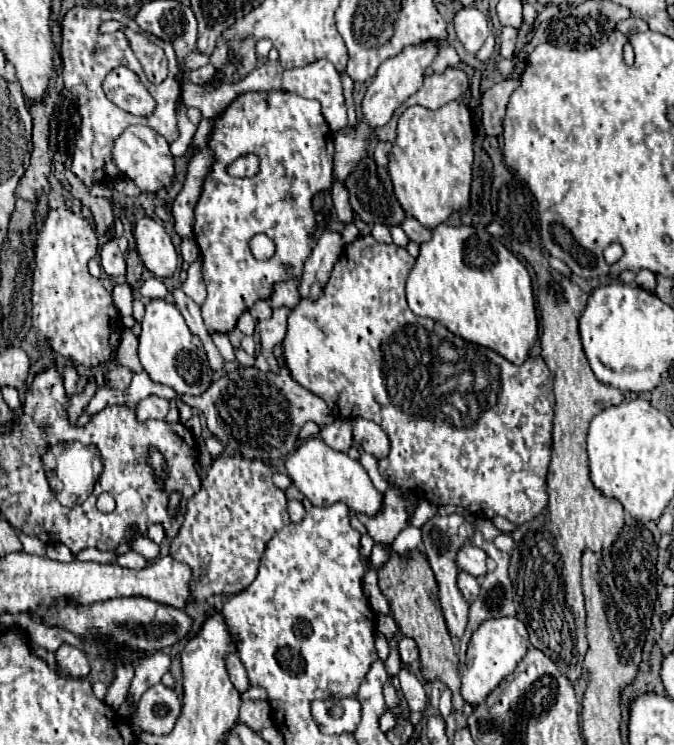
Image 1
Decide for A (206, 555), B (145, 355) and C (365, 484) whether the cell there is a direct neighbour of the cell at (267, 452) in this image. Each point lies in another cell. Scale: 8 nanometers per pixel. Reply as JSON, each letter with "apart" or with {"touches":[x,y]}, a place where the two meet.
{"A":{"touches":[251,458]},"B":{"touches":[197,395]},"C":{"touches":[288,454]}}

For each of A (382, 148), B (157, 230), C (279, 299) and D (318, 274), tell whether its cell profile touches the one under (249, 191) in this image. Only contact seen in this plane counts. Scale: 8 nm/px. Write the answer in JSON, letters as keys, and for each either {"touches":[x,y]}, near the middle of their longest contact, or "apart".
{"A":"apart","B":"apart","C":{"touches":[279,283]},"D":{"touches":[308,256]}}

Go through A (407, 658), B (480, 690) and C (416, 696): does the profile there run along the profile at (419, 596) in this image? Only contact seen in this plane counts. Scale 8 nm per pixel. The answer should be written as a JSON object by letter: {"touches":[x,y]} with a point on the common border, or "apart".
{"A":{"touches":[416,645]},"B":{"touches":[459,688]},"C":{"touches":[420,678]}}

